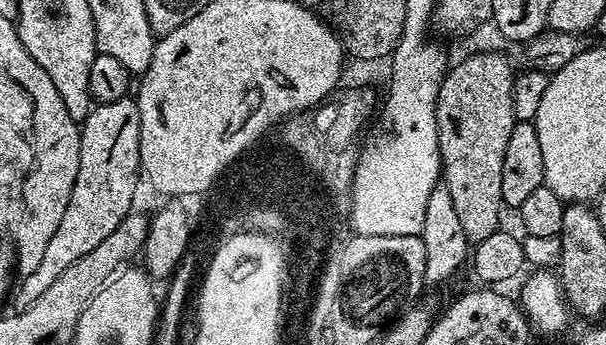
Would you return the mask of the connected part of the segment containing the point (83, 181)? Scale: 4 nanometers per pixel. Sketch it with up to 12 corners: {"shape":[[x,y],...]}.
{"shape":[[100,102],[81,123],[81,168],[31,306],[132,213],[139,103]]}

